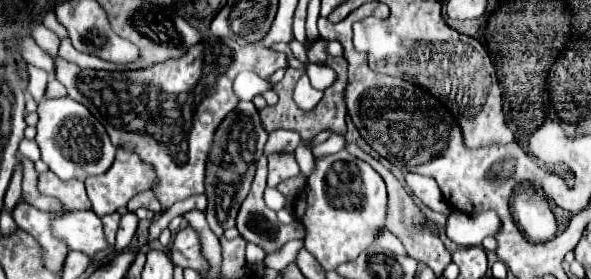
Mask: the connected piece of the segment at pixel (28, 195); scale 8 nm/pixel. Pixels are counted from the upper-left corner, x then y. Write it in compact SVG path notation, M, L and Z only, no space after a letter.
M18 157L18 163L22 167L22 201L26 201L28 205L34 205L42 211L60 211L62 203L58 199L40 193L38 173L34 169L34 163L26 157Z

